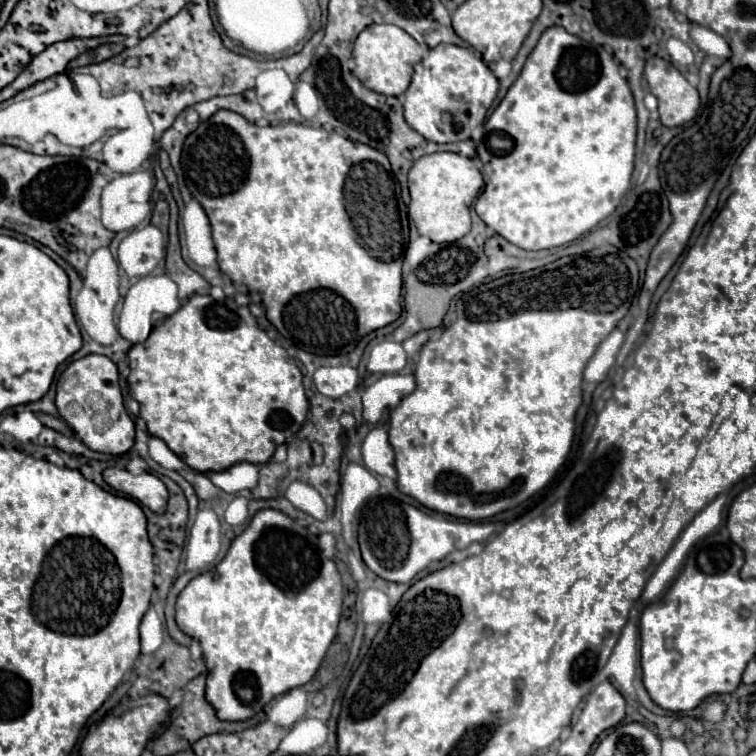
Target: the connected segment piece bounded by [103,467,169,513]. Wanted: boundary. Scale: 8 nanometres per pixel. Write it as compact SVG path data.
M109 467L103 471L103 479L109 487L115 491L131 497L133 501L149 507L155 513L165 513L169 493L163 485L163 481L151 473L133 475L127 469Z

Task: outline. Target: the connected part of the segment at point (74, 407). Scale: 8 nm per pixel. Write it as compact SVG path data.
M87 355L71 361L57 381L55 405L59 417L73 429L73 433L93 451L123 455L133 447L135 425L123 407L121 389L117 383L117 365L105 355Z

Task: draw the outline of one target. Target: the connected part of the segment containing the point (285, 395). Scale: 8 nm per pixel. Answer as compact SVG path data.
M193 295L177 313L155 327L145 343L129 349L129 361L129 392L141 405L149 433L163 439L199 473L225 471L239 461L263 465L273 457L277 445L283 445L305 423L309 401L295 359L259 329L249 307L239 307L231 297L215 301L211 295Z

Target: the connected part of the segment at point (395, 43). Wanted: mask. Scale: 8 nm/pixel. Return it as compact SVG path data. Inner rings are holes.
M369 25L363 29L353 47L353 73L359 81L375 93L399 97L407 91L413 75L413 67L423 59L423 47L397 25Z

